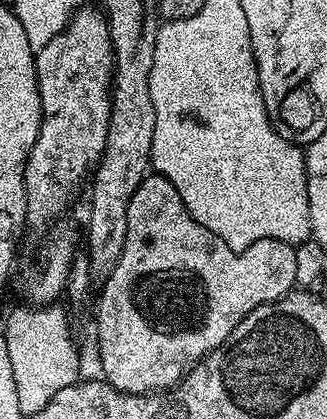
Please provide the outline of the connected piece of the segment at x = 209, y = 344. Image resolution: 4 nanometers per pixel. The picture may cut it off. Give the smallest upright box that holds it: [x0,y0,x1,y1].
[96,175,300,395]

